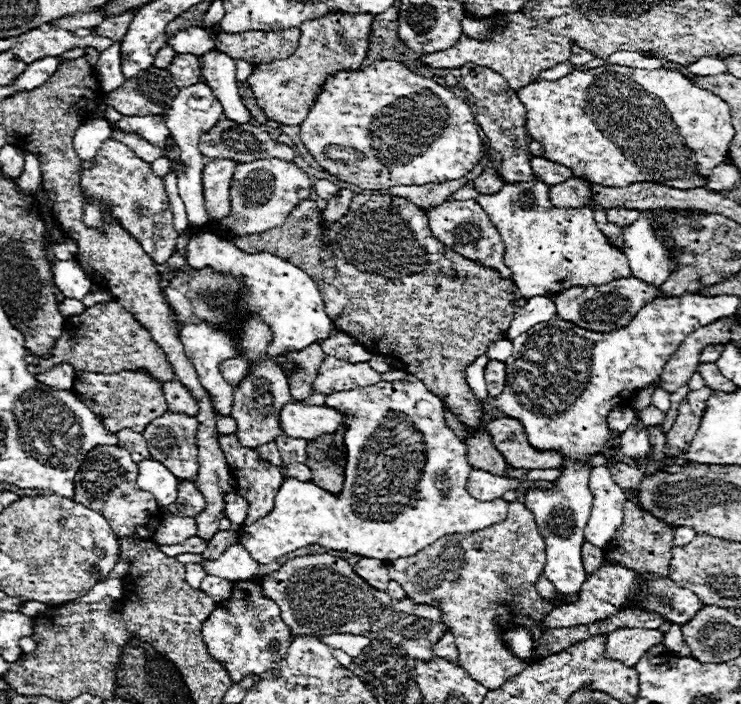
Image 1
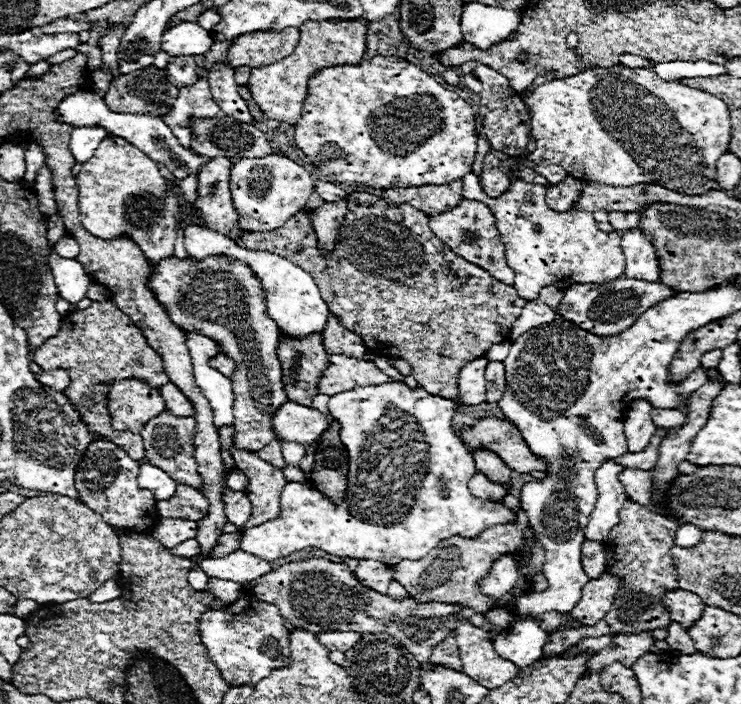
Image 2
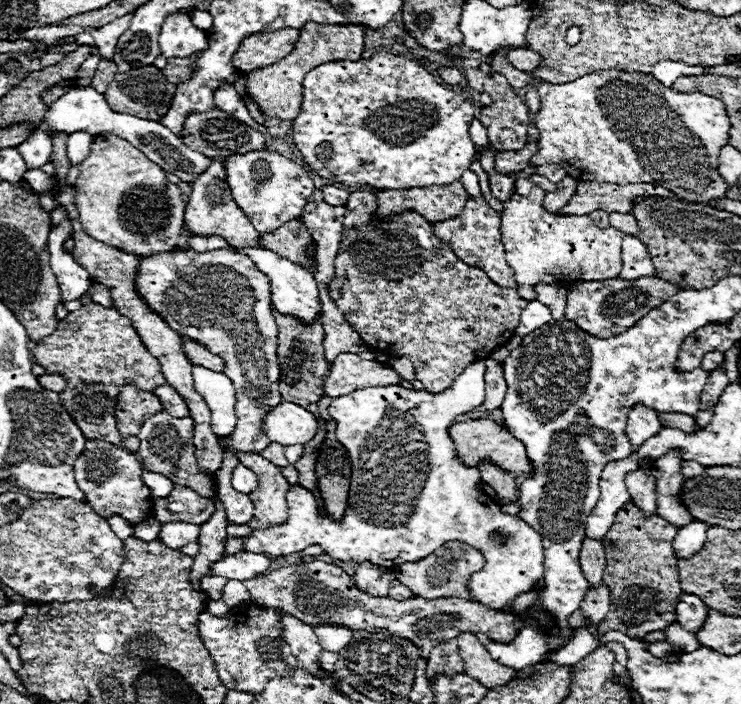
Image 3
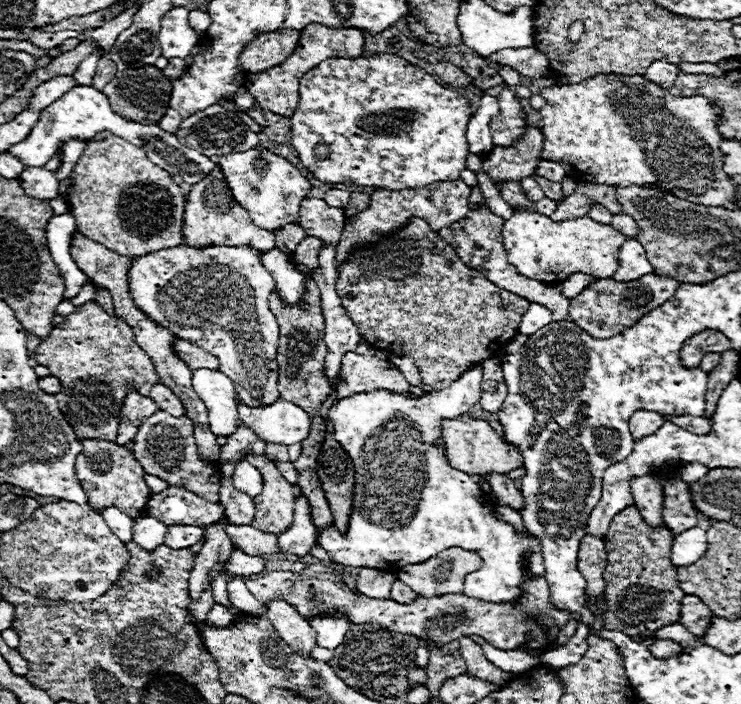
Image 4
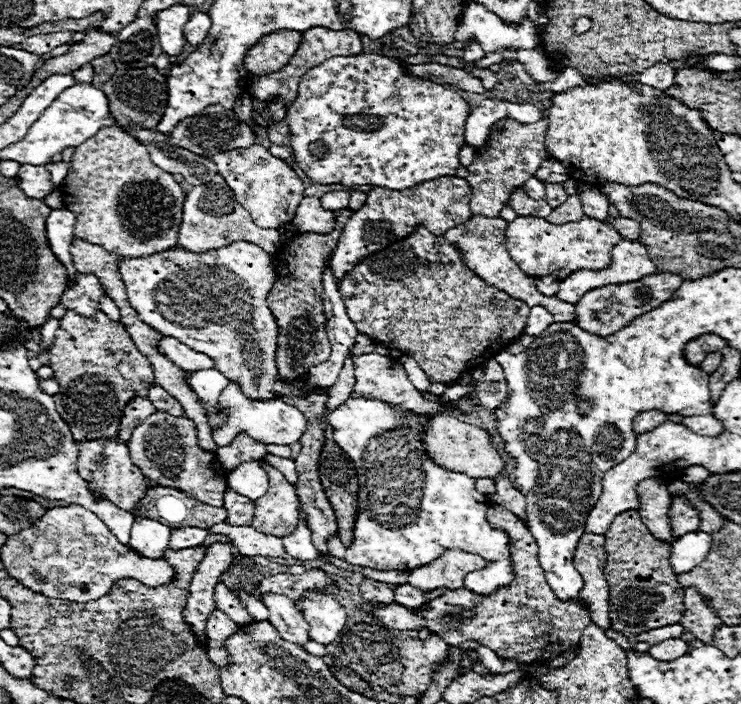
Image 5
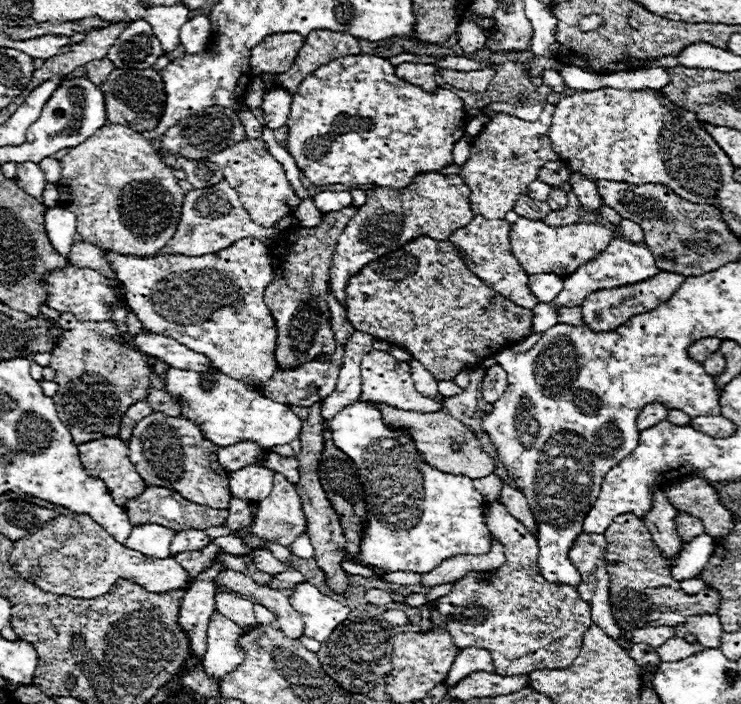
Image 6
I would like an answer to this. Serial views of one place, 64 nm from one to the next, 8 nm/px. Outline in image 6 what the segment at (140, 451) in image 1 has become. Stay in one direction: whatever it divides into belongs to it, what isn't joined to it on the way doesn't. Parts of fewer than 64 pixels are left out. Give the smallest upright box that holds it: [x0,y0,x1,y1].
[50,312,152,444]

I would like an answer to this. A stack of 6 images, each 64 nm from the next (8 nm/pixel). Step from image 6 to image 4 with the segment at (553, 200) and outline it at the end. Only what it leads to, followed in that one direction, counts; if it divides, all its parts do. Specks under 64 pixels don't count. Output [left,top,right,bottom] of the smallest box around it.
[536,178,562,200]

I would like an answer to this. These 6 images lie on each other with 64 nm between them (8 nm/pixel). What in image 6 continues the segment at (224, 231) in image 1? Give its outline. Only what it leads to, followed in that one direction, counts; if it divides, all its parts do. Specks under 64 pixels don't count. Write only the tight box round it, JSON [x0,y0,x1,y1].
[208,138,300,228]

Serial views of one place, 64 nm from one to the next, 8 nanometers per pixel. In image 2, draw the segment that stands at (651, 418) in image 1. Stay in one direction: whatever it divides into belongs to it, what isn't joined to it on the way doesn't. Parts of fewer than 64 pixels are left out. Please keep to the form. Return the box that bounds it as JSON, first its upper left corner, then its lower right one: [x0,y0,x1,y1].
[652,408,684,428]

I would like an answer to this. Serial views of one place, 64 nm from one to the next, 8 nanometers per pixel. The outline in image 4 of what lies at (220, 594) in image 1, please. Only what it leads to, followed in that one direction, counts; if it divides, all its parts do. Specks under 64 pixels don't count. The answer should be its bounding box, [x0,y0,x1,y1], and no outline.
[228,578,266,614]

